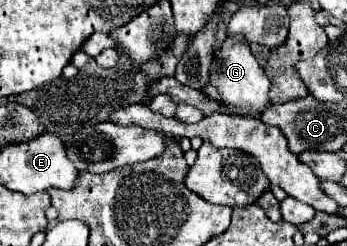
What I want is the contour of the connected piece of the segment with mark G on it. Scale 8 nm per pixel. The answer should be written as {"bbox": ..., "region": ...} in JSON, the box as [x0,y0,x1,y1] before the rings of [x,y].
{"bbox":[204,35,270,117],"region":[[[240,35],[226,37],[220,49],[216,49],[216,59],[210,71],[210,83],[204,89],[204,93],[208,97],[220,99],[228,107],[240,109],[240,115],[244,117],[258,117],[270,105],[268,91],[270,91],[270,81],[264,69],[258,65],[256,57],[252,55],[248,41],[244,41],[244,37]]]}

